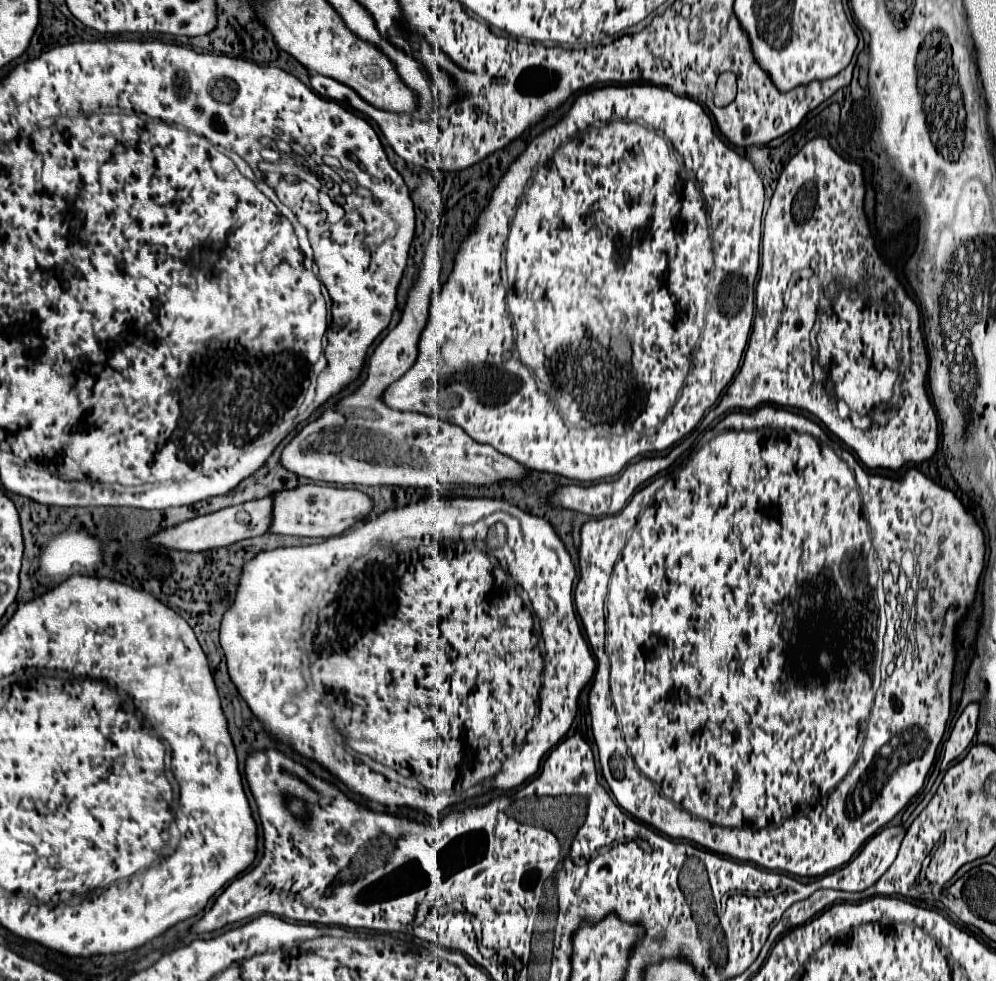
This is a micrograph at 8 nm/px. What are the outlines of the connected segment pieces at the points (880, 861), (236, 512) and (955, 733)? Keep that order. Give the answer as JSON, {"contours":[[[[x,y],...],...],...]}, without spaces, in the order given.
{"contours":[[[[884,828],[882,832],[878,832],[876,836],[872,836],[864,844],[864,848],[858,852],[858,856],[854,860],[850,860],[846,866],[842,866],[838,870],[814,880],[810,885],[813,885],[814,890],[818,890],[818,888],[832,888],[832,890],[844,890],[844,892],[862,892],[862,890],[870,888],[872,884],[876,884],[880,880],[880,876],[894,862],[902,838],[904,838],[904,830],[902,828]]],[[[266,496],[266,498],[260,498],[260,500],[250,500],[250,502],[244,502],[244,504],[238,504],[238,506],[230,506],[230,508],[212,512],[212,514],[192,518],[192,520],[182,522],[178,526],[172,526],[172,528],[160,532],[158,536],[150,538],[150,544],[176,548],[176,550],[186,550],[186,552],[202,552],[202,550],[210,550],[210,548],[230,546],[234,542],[266,534],[272,526],[272,510],[274,510],[274,496]]],[[[978,704],[966,706],[966,710],[956,720],[950,738],[944,742],[942,770],[946,770],[946,766],[968,748],[968,744],[976,732],[976,720],[978,720]]]]}

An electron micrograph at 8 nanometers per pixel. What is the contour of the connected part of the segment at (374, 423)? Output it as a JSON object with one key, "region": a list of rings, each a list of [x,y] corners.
{"region":[[[428,250],[424,258],[424,270],[410,290],[408,304],[404,308],[400,324],[376,346],[374,354],[368,360],[368,376],[366,380],[346,398],[338,400],[332,408],[326,408],[316,420],[308,422],[282,450],[280,464],[296,474],[304,476],[316,482],[330,482],[330,484],[362,484],[362,486],[378,486],[378,484],[396,484],[396,486],[412,486],[412,488],[434,488],[436,484],[490,484],[500,480],[520,480],[526,476],[526,468],[518,464],[516,460],[500,454],[488,444],[480,444],[472,440],[460,426],[448,424],[444,420],[436,420],[428,414],[416,414],[416,412],[396,412],[384,406],[378,398],[382,392],[390,386],[390,382],[396,382],[402,378],[412,364],[416,362],[418,354],[418,340],[428,324],[430,316],[430,298],[438,286],[442,272],[438,250]]]}

